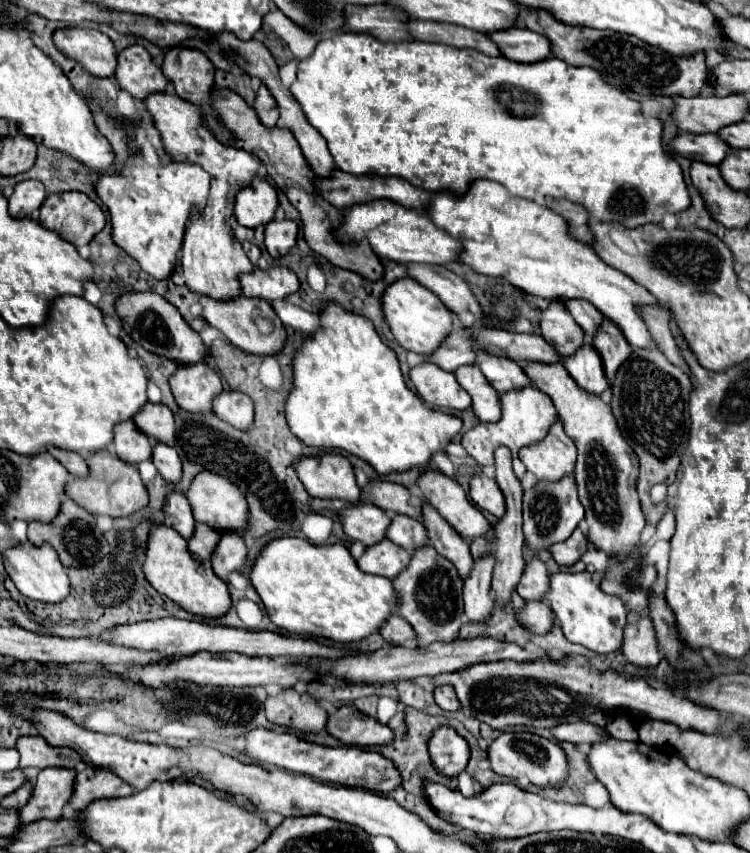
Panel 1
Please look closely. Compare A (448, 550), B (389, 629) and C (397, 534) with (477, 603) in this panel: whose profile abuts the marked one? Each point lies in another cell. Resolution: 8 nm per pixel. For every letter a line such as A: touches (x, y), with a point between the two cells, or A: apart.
A: touches (470, 571)
B: apart
C: apart

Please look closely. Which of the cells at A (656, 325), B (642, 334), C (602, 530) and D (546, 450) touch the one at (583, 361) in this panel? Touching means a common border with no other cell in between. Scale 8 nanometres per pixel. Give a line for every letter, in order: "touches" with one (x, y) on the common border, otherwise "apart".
A: apart
B: apart
C: touches (577, 383)
D: apart

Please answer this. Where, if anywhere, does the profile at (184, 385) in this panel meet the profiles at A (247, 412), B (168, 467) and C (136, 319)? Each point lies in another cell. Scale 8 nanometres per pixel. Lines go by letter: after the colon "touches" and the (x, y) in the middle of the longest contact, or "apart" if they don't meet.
A: touches (214, 398)
B: apart
C: touches (190, 363)

